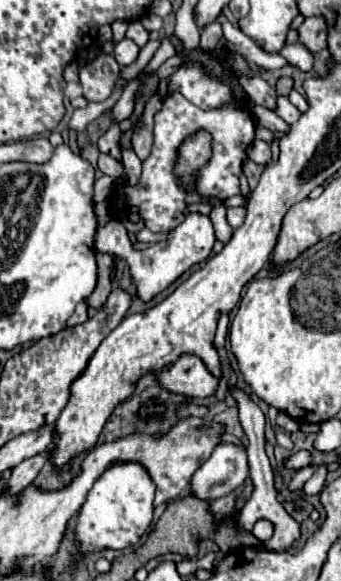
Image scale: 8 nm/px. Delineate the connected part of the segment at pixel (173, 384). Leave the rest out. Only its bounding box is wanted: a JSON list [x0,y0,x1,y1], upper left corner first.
[155,355,218,397]

